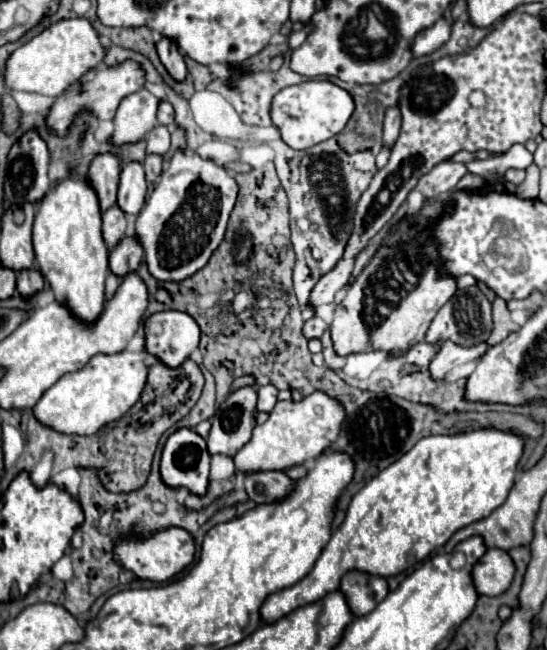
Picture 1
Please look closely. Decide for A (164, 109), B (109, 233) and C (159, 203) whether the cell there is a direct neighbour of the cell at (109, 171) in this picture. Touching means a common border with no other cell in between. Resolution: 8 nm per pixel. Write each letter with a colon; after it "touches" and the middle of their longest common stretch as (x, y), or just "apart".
A: apart
B: touches (109, 208)
C: apart

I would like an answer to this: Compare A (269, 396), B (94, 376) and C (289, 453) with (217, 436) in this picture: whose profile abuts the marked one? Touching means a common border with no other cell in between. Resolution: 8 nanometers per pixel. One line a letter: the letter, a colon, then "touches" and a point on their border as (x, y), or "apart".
A: touches (257, 398)
B: apart
C: touches (246, 442)

